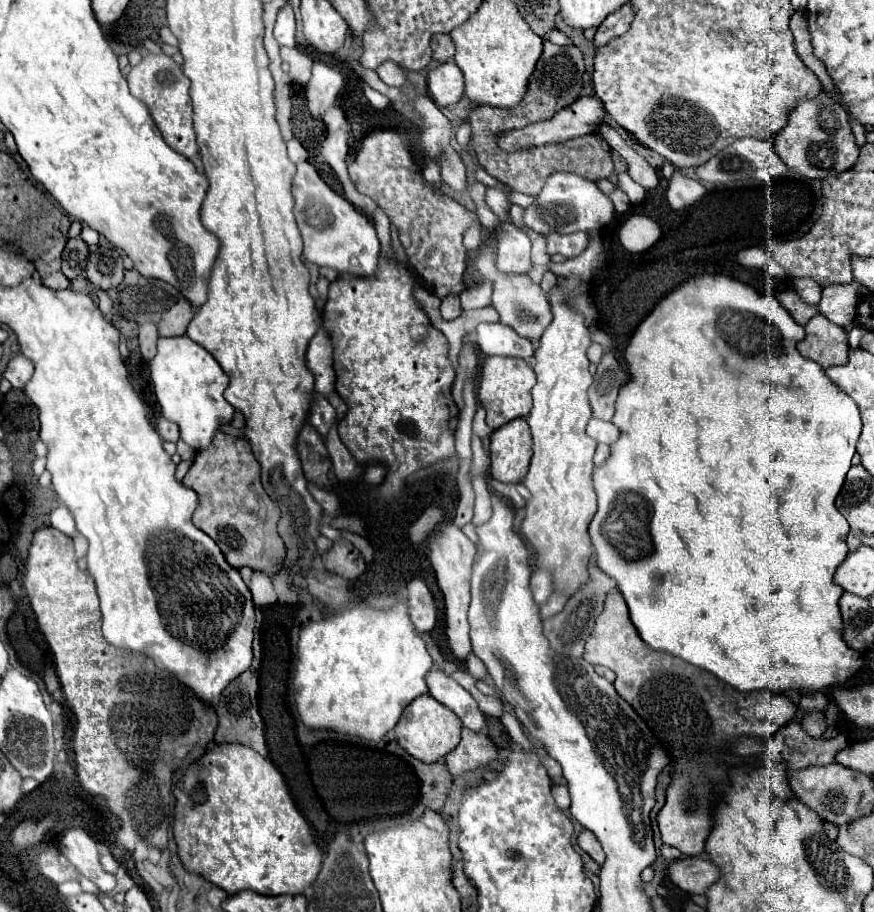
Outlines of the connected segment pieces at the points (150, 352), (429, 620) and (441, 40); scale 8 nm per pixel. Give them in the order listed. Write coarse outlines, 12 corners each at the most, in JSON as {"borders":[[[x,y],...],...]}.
{"borders":[[[154,323],[140,325],[140,355],[150,361],[160,339]],[[412,579],[406,605],[416,631],[432,631],[436,605],[424,579]],[[450,35],[432,39],[432,57],[448,63],[456,53]]]}

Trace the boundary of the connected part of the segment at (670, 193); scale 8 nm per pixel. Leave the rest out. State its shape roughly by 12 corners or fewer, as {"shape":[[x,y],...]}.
{"shape":[[674,171],[666,199],[674,211],[694,207],[706,195],[700,181]]}

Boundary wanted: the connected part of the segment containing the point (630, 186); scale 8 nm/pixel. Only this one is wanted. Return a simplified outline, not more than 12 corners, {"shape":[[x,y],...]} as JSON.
{"shape":[[628,173],[618,175],[620,189],[632,203],[640,203],[646,195],[644,187],[634,183]]}

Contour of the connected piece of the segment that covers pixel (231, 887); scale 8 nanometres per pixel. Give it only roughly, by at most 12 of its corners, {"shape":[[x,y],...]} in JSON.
{"shape":[[240,743],[184,771],[172,833],[228,895],[300,895],[322,851]]}

